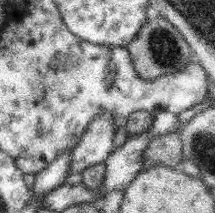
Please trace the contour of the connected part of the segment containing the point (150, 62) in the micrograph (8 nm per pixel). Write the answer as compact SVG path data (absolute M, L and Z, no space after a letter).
M163 16L144 22L134 40L128 44L127 49L137 75L146 80L177 73L190 61L195 60L195 54L188 46L185 38Z

